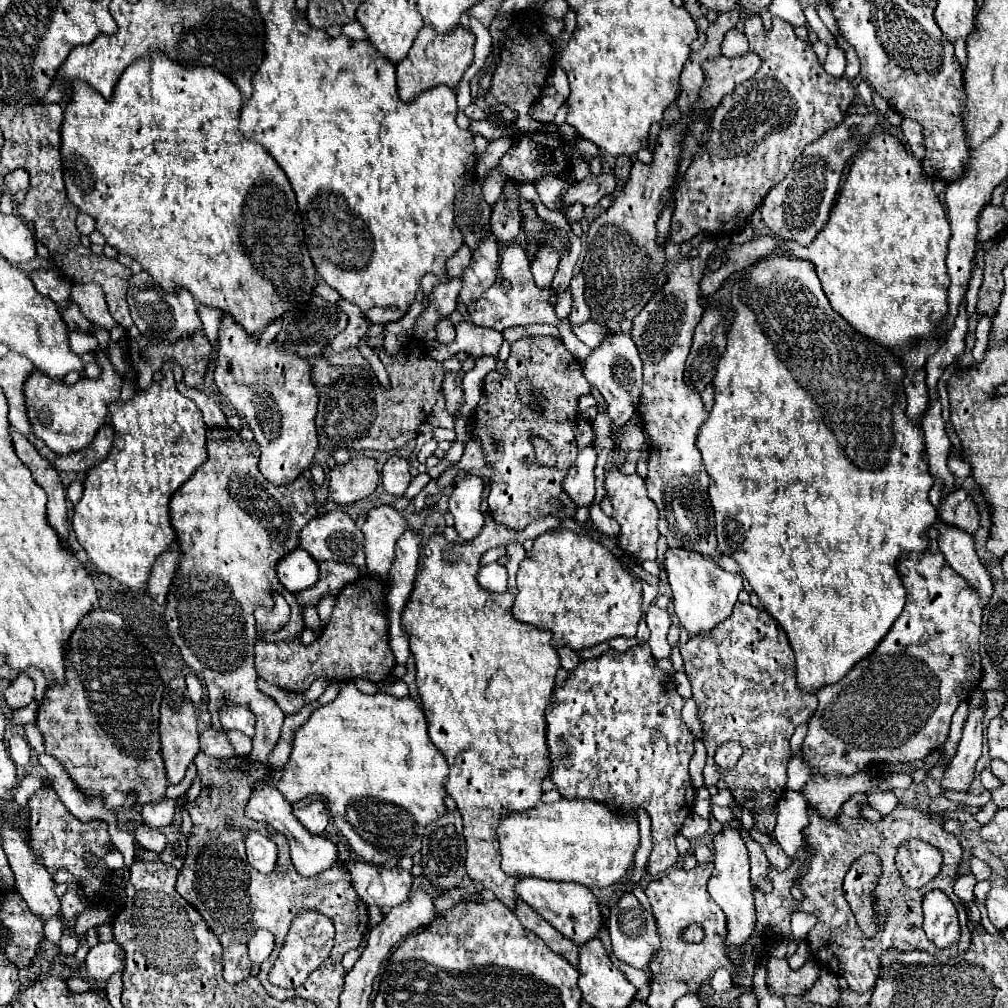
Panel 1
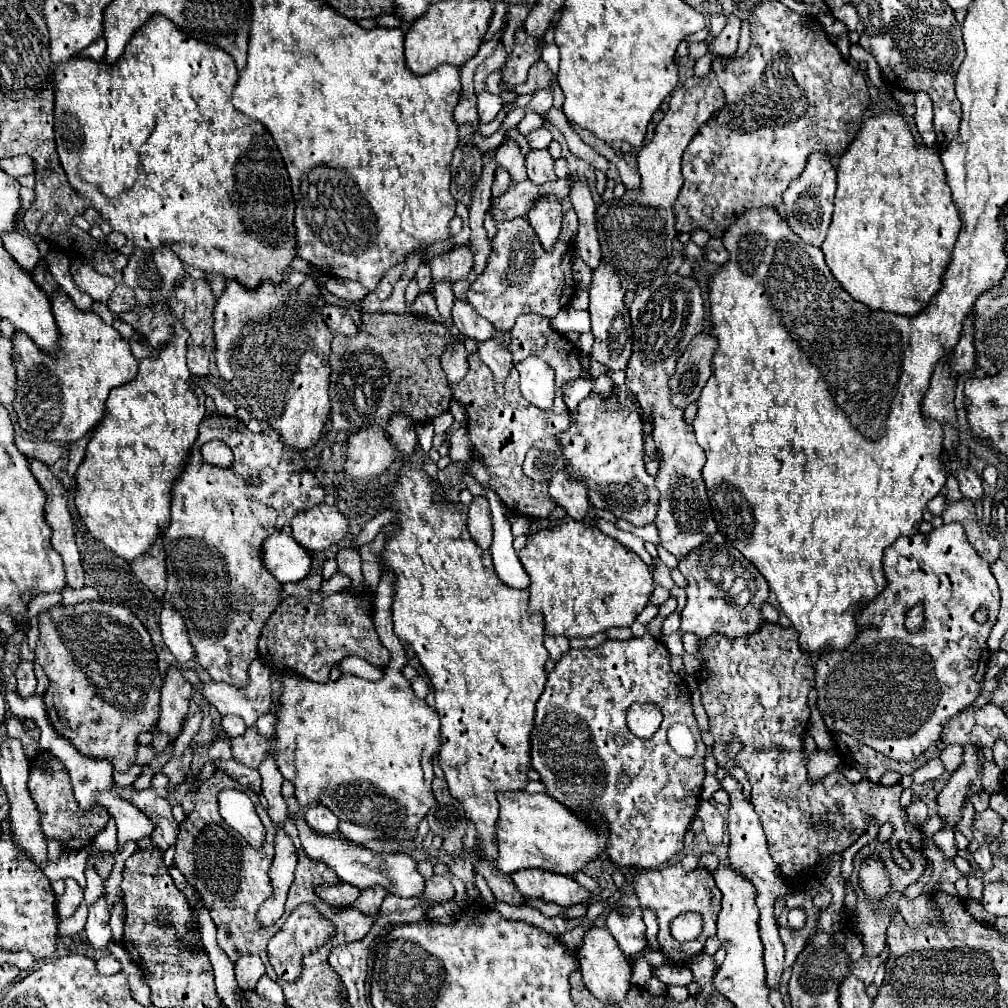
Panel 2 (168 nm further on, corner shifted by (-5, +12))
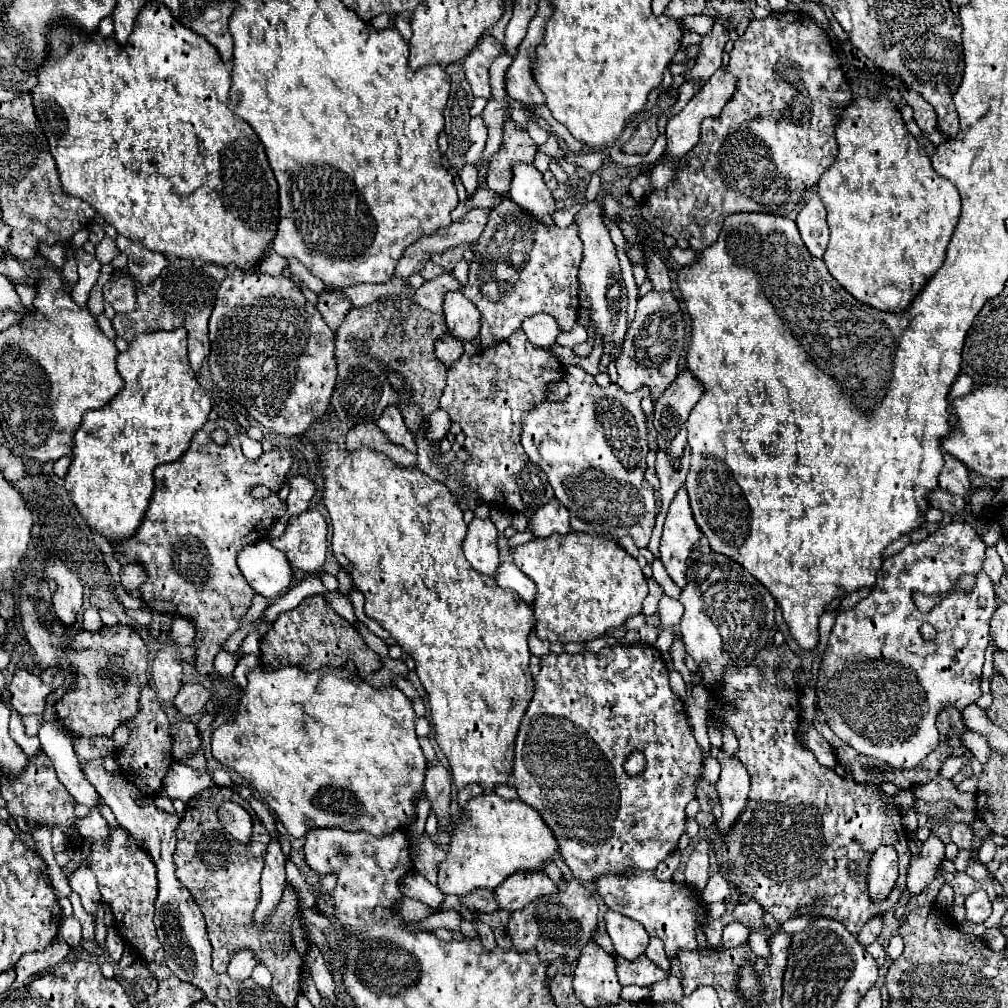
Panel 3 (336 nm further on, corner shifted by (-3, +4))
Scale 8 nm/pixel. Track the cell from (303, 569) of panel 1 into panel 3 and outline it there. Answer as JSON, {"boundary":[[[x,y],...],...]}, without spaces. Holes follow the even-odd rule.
{"boundary":[[[266,539],[246,545],[238,553],[238,567],[256,593],[272,599],[286,593],[294,579],[294,569],[286,555],[276,551]]]}

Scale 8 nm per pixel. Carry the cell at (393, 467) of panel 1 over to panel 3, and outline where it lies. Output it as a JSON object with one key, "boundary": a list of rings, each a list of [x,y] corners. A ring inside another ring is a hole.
{"boundary":[[[386,407],[384,413],[378,417],[376,425],[384,431],[384,435],[396,443],[406,447],[408,451],[416,453],[416,441],[414,441],[414,433],[410,433],[410,429],[406,429],[406,423],[402,421],[402,413],[398,407]]]}

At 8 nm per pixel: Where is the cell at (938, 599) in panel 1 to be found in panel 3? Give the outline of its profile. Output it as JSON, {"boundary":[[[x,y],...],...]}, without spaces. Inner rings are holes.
{"boundary":[[[948,523],[944,527],[938,527],[936,533],[928,535],[928,539],[920,541],[920,543],[910,543],[908,547],[904,547],[900,553],[884,559],[880,571],[878,571],[878,581],[874,585],[874,589],[870,591],[870,595],[866,599],[862,599],[860,603],[856,603],[852,609],[848,611],[842,611],[838,613],[836,617],[836,623],[832,627],[832,633],[830,633],[830,641],[828,641],[828,647],[822,655],[822,663],[820,663],[820,671],[818,671],[818,683],[816,683],[816,695],[818,695],[818,709],[828,717],[828,727],[842,739],[846,741],[854,751],[862,753],[862,755],[868,755],[868,757],[874,757],[878,761],[882,761],[884,765],[892,767],[892,769],[914,769],[928,753],[932,753],[938,745],[938,731],[936,731],[936,717],[942,709],[946,707],[968,707],[970,703],[976,703],[978,697],[982,695],[980,691],[980,679],[982,679],[982,665],[984,665],[984,651],[988,647],[988,637],[990,637],[990,617],[996,609],[996,601],[994,601],[994,585],[990,581],[990,577],[982,571],[982,565],[984,565],[984,541],[980,539],[980,535],[968,525],[968,523]],[[962,575],[976,575],[976,585],[970,593],[954,593],[956,585],[958,585],[958,579]],[[920,591],[920,593],[948,593],[928,615],[920,613],[914,599],[912,599],[912,593]],[[978,599],[986,599],[988,605],[984,609],[978,607]],[[928,621],[934,629],[936,629],[936,639],[934,641],[924,641],[922,635],[920,635],[920,627],[922,623]]]}

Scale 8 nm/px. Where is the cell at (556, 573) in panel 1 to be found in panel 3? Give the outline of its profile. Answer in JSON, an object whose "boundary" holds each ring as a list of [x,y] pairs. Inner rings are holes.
{"boundary":[[[566,533],[566,535],[550,535],[546,539],[532,539],[514,549],[512,559],[516,567],[526,573],[538,587],[536,599],[532,603],[536,617],[536,635],[550,643],[586,643],[596,637],[602,637],[608,629],[622,627],[628,617],[634,617],[642,611],[642,603],[648,595],[646,577],[638,565],[638,561],[626,553],[616,541],[590,535],[590,533]]]}

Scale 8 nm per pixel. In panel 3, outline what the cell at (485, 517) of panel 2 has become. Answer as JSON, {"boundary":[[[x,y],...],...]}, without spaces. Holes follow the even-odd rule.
{"boundary":[[[474,517],[468,525],[468,535],[464,539],[464,555],[470,565],[486,575],[494,575],[500,559],[498,559],[498,529],[490,519]]]}

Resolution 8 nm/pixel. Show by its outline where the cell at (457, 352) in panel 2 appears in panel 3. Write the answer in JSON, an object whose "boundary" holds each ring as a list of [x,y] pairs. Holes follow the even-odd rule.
{"boundary":[[[446,333],[442,339],[436,341],[436,357],[446,367],[454,365],[454,361],[458,361],[458,357],[462,357],[462,341]]]}

